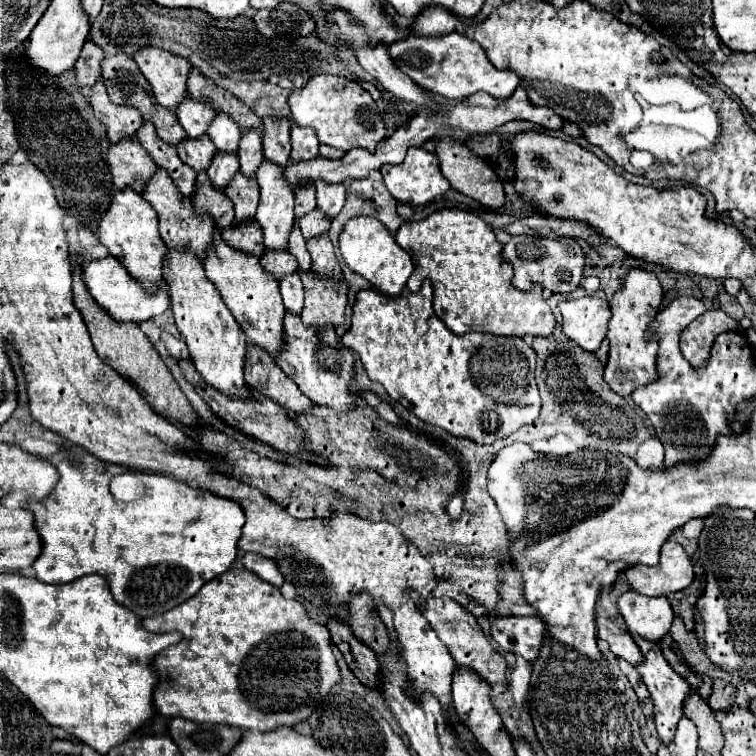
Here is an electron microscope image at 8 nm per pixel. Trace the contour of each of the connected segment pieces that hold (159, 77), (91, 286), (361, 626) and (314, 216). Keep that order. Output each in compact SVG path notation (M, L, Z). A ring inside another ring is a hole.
M142 47L134 53L134 61L152 85L156 101L168 109L174 109L186 93L186 79L192 67L190 61L158 47Z
M108 255L106 259L100 259L100 261L82 263L82 269L84 269L84 281L86 281L90 295L116 321L142 323L142 321L162 315L164 311L170 309L168 293L152 293L152 297L148 297L148 293L144 293L144 289L140 289L140 281L132 281L132 277L128 277L128 269L124 269L124 265L120 265L120 261L116 261L116 257L112 257L112 255Z
M360 593L350 601L350 619L348 619L354 635L374 649L376 653L384 653L388 649L390 637L386 625L380 621L380 615L376 613L374 601L368 593Z
M314 209L314 211L310 211L308 215L304 215L304 217L298 219L298 227L302 229L302 235L304 235L306 239L326 233L328 225L330 225L330 221L328 221L328 217L324 217L324 215L320 213L320 209Z

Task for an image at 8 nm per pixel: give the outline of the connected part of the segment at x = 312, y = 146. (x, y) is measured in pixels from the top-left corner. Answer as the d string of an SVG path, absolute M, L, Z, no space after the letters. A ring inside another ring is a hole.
M292 123L290 129L290 143L292 143L292 159L314 159L318 157L318 141L314 129L304 129L296 123Z

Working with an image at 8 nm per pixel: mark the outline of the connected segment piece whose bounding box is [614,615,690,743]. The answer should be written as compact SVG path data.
M614 615L614 621L618 623L620 629L626 629L626 633L632 635L632 639L636 641L636 645L640 647L640 651L644 653L644 661L640 665L634 665L636 671L640 673L642 681L646 683L648 691L650 691L650 697L654 701L654 721L656 721L656 729L658 729L658 735L662 739L662 743L670 743L672 737L674 737L674 731L676 731L676 725L682 717L682 703L684 703L684 697L690 693L690 685L664 661L664 655L660 653L660 647L658 643L654 641L648 641L644 637L640 637L638 633L632 633L626 625L626 621L622 619L622 615Z

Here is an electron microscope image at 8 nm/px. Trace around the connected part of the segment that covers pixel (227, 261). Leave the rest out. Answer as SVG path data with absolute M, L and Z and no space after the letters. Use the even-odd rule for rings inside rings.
M214 227L216 241L212 241L212 249L208 249L208 257L204 257L204 269L208 279L220 289L220 295L234 319L240 323L246 337L264 347L272 357L278 357L282 349L282 319L284 305L278 291L278 281L272 277L262 265L258 257L248 257L248 253L236 253L232 245L222 239L220 229Z

